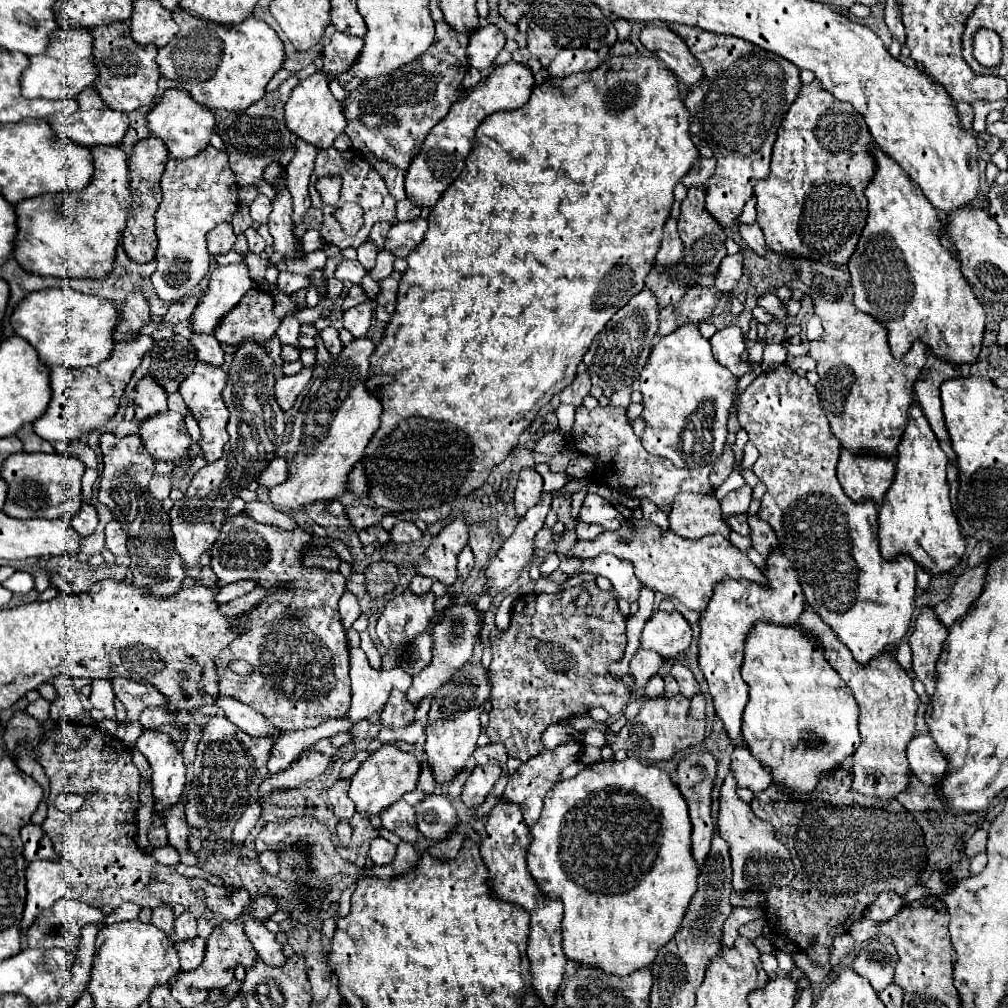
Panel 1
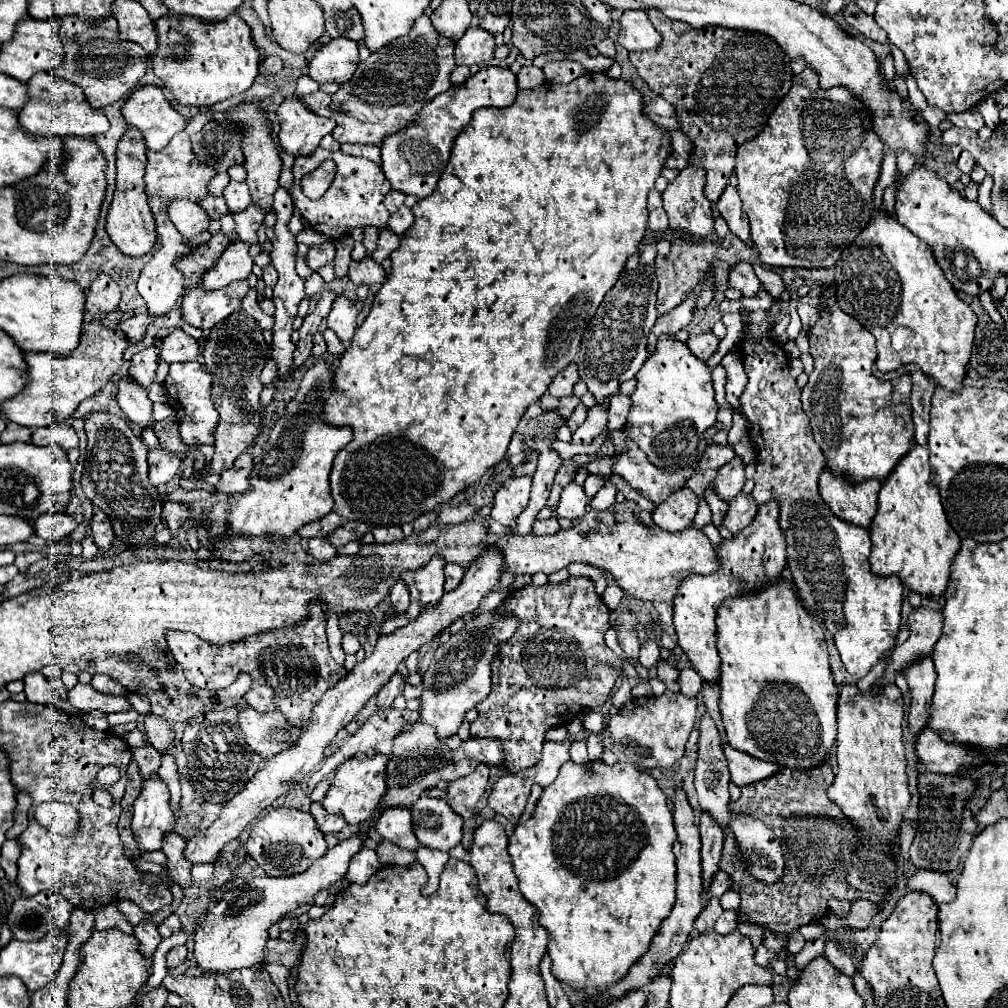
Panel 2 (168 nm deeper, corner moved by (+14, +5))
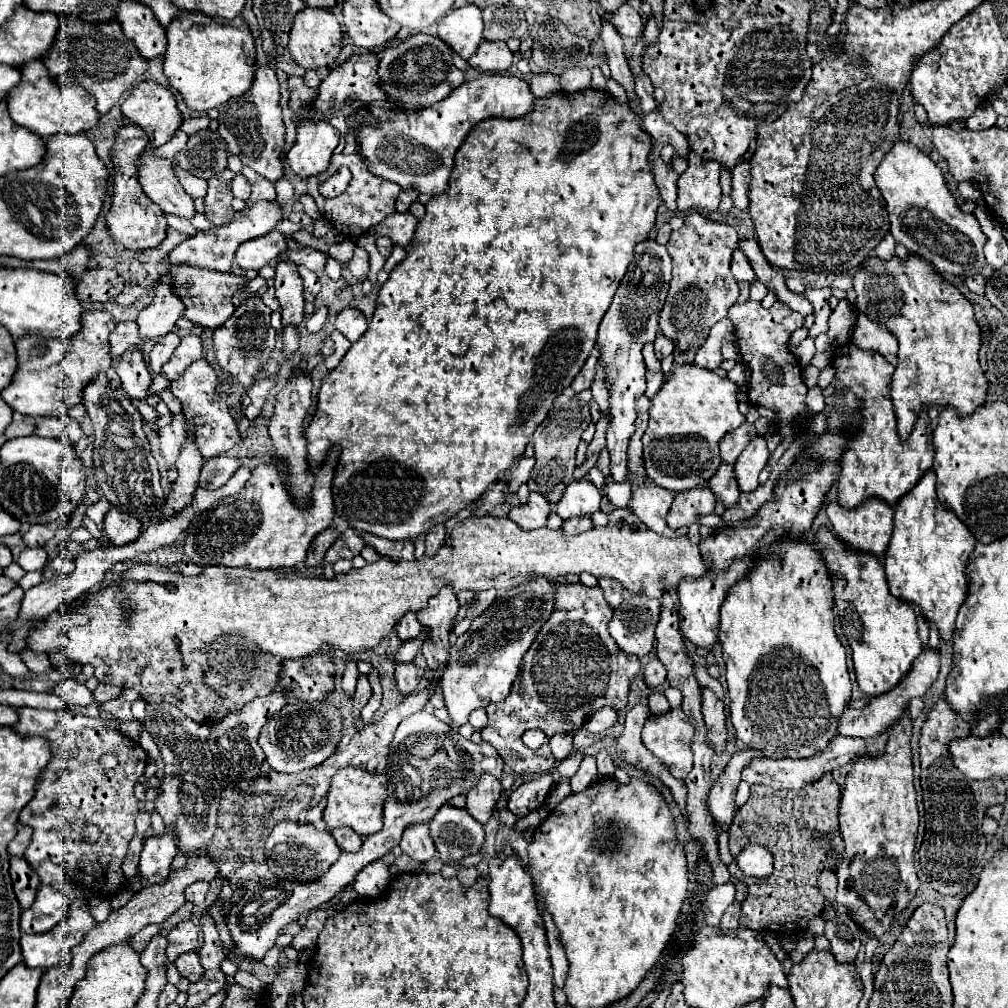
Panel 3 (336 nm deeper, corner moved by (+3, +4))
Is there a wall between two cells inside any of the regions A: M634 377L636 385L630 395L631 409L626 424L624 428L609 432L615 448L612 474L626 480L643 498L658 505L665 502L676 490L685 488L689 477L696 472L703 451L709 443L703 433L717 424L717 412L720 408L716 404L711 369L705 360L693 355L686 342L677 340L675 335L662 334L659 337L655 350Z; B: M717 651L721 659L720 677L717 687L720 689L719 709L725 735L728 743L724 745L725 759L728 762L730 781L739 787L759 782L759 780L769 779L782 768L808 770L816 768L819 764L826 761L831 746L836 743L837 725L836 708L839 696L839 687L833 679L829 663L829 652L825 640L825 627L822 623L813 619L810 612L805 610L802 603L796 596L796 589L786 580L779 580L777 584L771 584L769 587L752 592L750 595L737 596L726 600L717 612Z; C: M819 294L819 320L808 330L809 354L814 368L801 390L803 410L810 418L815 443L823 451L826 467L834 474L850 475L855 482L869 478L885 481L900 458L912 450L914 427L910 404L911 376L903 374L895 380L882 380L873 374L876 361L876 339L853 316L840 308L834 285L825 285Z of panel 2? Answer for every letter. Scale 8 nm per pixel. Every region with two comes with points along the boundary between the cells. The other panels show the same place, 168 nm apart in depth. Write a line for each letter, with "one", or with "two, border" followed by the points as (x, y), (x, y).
A: two, border (624, 428), (626, 435), (659, 467), (670, 471), (687, 466), (696, 468)
B: two, border (727, 743), (754, 757), (777, 763), (782, 767)
C: one

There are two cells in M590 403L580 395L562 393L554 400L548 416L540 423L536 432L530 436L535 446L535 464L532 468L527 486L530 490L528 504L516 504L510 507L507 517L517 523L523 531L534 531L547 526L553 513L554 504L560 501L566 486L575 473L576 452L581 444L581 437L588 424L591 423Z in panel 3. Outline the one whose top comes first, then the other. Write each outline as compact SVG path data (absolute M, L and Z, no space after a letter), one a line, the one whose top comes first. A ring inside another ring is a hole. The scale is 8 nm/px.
M562 393L554 400L548 416L540 423L536 432L530 436L535 446L535 464L532 468L527 486L530 492L538 492L548 502L554 504L560 501L566 486L573 479L575 473L576 452L581 444L581 437L588 424L591 423L590 403L584 401L580 395L566 395Z
M530 492L528 504L516 504L510 507L507 517L517 523L523 531L534 531L547 526L548 519L553 513L554 505L548 502L544 495Z

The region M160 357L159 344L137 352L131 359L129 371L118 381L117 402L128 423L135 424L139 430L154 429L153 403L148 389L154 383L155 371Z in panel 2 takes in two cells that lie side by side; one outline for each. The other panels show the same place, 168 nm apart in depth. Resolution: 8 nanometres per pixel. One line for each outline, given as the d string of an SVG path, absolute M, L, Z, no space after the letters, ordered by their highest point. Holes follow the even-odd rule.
M159 344L137 352L131 359L131 366L126 375L132 378L134 383L142 385L142 388L149 389L149 386L154 383L158 357L160 357Z
M128 375L118 381L117 402L124 412L128 423L135 424L139 430L154 429L156 420L153 418L153 403L148 396L148 389L134 383Z

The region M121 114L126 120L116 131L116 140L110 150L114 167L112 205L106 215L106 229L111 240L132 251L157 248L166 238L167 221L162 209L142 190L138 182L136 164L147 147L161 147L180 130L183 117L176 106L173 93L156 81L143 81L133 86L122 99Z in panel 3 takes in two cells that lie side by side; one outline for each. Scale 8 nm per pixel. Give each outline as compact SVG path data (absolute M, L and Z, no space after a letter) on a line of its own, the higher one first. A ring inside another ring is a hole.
M143 81L133 86L132 90L122 99L120 111L126 123L137 125L146 132L150 146L154 148L167 144L175 136L176 131L180 130L183 121L173 93L156 81Z
M125 123L116 131L116 140L110 150L114 167L112 205L106 215L106 229L111 240L132 251L157 248L166 238L167 221L162 209L142 190L138 182L136 164L142 151L150 146L148 135L137 125Z

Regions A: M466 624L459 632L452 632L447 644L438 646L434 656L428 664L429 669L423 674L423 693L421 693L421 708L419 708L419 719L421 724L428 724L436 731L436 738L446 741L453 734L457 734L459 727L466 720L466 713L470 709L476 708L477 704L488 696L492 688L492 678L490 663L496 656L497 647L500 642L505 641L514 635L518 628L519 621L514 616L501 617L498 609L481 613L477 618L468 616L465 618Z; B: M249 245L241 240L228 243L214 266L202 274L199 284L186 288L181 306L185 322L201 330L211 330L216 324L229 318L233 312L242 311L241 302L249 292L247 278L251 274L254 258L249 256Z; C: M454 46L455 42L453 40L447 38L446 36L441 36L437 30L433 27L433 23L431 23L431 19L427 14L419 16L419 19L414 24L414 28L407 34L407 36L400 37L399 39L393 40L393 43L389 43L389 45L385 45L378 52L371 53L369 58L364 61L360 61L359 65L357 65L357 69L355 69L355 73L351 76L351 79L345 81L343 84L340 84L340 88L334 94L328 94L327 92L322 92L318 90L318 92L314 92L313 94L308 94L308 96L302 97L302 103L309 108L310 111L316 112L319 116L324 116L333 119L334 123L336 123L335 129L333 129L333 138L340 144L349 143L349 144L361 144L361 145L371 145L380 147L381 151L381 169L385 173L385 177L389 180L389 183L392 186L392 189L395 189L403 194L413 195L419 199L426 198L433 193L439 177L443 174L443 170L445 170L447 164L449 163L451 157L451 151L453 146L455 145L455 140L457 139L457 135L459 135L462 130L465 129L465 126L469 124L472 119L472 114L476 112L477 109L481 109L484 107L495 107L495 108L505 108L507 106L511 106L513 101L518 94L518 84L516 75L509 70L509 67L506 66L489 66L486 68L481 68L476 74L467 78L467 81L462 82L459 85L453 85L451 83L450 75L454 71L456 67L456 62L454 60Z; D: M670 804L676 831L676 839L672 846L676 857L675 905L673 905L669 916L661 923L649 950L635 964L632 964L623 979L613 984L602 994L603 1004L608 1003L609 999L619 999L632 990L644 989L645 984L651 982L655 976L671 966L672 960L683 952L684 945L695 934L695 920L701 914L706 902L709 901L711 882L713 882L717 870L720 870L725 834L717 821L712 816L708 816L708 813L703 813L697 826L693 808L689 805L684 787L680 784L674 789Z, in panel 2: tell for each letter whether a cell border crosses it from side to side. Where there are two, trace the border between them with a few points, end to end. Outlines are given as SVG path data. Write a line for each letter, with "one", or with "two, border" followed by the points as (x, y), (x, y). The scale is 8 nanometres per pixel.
A: one
B: two, border (246, 278), (237, 279), (215, 290), (205, 289), (199, 283)
C: two, border (453, 86), (443, 93), (438, 93), (403, 129), (388, 135), (381, 146)
D: two, border (698, 826), (701, 869), (700, 898), (705, 903)

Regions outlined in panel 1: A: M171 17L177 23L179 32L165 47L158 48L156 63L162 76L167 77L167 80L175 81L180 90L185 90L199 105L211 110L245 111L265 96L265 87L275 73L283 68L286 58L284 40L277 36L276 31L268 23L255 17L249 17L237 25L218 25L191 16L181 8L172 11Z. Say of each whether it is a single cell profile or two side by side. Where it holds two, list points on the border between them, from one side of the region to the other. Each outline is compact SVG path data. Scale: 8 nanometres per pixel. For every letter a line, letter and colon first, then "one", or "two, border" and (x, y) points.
A: one

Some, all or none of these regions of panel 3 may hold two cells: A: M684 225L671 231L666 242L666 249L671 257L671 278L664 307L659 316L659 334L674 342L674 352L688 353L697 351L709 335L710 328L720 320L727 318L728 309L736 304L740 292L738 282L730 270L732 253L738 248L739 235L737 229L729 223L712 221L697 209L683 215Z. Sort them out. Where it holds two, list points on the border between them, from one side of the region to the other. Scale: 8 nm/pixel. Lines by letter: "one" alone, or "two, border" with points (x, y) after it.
A: one

